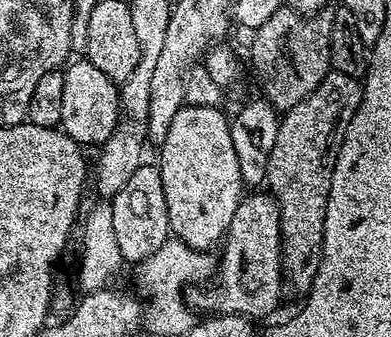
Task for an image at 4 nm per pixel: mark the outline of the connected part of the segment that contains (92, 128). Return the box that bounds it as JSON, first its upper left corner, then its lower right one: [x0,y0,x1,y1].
[59,59,120,148]

